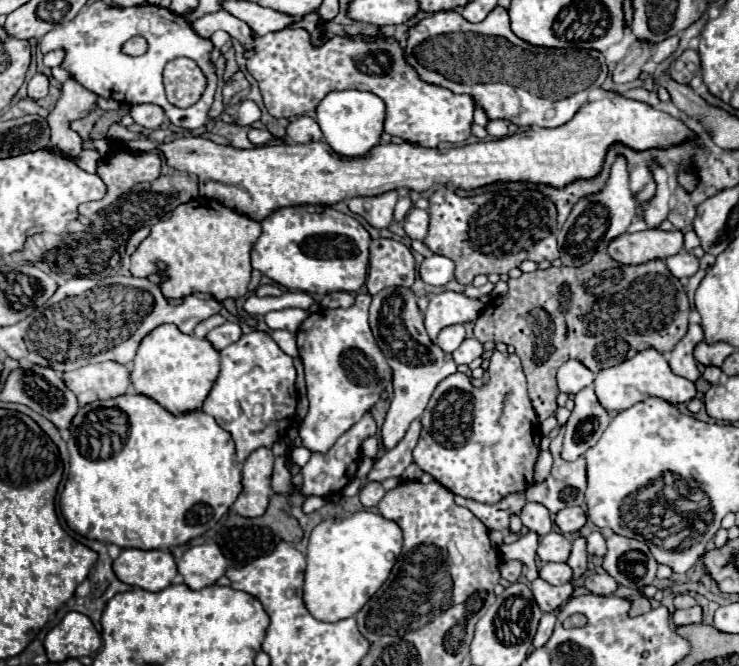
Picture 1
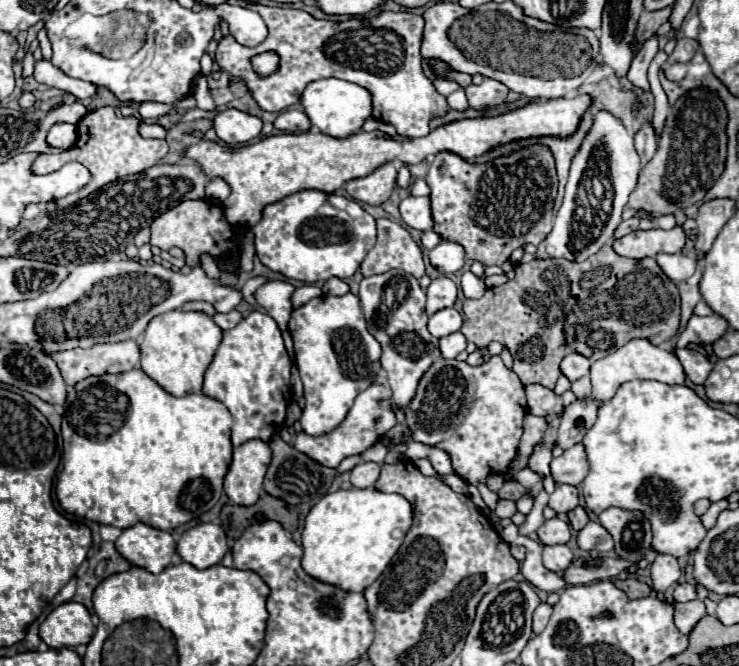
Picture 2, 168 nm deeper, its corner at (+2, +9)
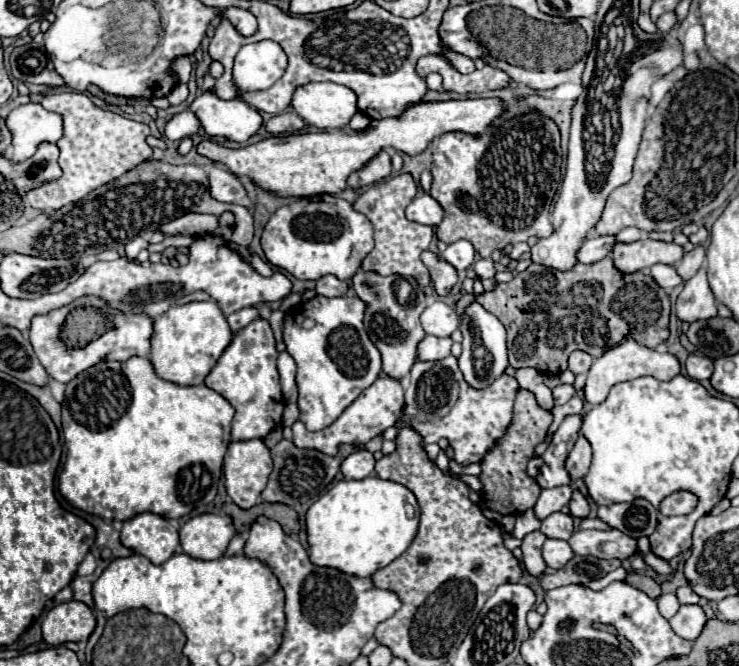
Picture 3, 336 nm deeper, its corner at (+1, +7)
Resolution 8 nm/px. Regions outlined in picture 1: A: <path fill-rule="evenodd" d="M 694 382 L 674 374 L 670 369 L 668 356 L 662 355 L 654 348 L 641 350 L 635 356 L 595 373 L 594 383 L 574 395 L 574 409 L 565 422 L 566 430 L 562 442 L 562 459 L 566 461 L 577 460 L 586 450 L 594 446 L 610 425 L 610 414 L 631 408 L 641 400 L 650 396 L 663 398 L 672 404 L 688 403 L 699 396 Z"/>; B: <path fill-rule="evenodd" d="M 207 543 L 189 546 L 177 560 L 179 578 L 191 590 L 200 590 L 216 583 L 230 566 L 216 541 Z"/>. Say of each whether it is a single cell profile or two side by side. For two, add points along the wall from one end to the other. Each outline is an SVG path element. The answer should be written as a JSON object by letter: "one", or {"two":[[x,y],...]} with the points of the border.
{"A":{"two":[[592,386],[597,400],[610,413]]},"B":"one"}

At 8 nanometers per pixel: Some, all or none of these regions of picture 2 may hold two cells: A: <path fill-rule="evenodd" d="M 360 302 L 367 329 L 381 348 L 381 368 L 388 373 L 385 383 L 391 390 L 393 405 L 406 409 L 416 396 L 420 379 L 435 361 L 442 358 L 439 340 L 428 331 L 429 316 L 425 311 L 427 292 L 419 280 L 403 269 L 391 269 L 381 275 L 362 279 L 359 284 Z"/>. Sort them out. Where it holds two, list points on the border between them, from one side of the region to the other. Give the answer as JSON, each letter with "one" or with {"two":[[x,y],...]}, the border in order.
{"A":"one"}

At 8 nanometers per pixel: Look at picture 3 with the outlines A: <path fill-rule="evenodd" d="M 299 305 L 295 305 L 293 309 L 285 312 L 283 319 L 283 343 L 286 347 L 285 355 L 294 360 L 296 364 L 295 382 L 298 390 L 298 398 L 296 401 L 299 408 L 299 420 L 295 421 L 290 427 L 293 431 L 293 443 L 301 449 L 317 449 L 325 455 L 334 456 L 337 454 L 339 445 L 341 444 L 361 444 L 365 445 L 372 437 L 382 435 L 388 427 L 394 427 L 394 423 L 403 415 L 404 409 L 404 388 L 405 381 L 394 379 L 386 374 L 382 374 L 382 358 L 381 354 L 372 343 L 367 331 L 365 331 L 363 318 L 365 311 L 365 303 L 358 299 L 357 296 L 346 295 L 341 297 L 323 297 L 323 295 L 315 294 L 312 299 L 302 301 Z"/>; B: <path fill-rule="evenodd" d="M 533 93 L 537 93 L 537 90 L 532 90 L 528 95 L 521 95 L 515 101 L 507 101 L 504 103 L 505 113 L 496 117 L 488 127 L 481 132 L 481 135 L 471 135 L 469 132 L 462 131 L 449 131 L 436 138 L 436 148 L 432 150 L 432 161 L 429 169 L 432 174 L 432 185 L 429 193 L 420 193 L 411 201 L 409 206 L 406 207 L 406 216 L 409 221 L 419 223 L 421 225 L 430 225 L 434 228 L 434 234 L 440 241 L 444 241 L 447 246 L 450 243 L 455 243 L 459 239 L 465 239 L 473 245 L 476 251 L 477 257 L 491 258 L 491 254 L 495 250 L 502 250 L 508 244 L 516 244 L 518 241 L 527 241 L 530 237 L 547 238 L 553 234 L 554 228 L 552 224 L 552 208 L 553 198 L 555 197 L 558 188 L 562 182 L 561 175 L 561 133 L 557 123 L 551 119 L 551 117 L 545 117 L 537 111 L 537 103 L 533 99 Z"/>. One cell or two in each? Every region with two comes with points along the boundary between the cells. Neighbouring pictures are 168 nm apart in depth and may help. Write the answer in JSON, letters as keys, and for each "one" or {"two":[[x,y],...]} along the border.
{"A":{"two":[[381,373],[327,426],[312,431],[299,420]]},"B":{"two":[[430,193],[444,211],[444,215],[434,228]]}}

